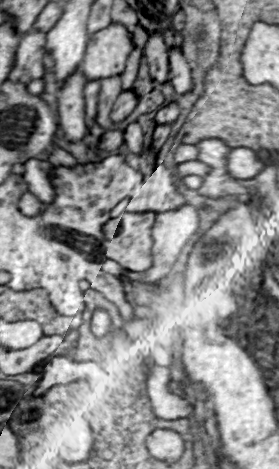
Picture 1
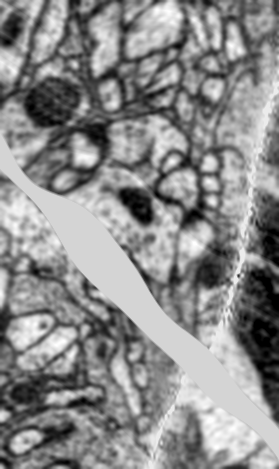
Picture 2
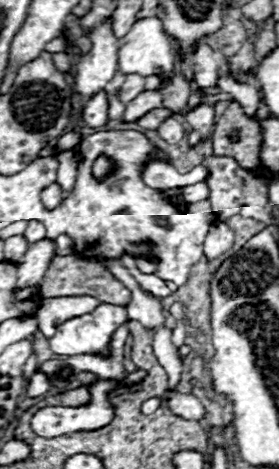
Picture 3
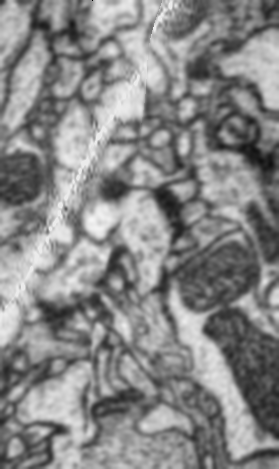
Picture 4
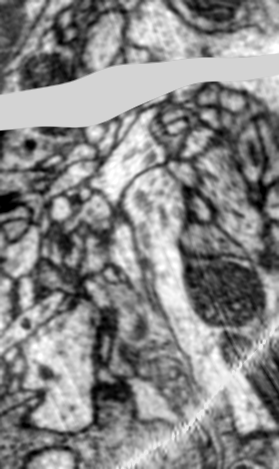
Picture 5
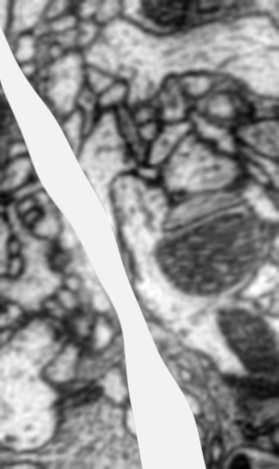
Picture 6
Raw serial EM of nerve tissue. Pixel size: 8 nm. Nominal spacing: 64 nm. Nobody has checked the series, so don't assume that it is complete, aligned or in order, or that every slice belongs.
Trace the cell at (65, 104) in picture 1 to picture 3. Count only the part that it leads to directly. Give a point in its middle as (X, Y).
(96, 113)

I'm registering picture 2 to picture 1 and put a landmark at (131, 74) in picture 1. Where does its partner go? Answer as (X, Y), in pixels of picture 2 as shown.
(182, 37)

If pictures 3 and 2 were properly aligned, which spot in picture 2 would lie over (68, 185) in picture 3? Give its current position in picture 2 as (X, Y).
(89, 170)

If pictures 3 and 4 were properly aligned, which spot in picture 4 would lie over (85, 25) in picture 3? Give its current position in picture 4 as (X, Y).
(58, 88)

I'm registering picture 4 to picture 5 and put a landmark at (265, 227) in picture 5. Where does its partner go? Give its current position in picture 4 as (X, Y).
(257, 191)

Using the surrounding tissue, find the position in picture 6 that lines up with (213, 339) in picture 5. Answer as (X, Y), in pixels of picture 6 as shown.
(197, 307)

